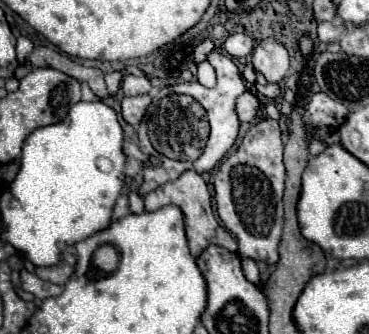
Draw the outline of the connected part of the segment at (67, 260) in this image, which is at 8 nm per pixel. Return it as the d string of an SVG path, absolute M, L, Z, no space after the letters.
M64 253L60 265L36 269L36 275L42 277L44 281L50 281L50 283L56 283L56 285L64 285L70 279L70 275L74 273L74 265L76 265L74 255L72 253Z

